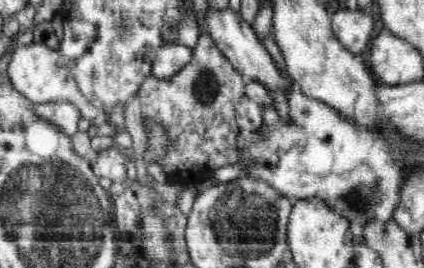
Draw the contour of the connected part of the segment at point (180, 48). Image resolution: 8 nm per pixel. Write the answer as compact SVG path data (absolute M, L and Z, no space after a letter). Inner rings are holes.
M177 41L173 44L163 44L156 52L152 62L151 75L161 80L168 80L178 73L191 59L191 47L182 45Z

